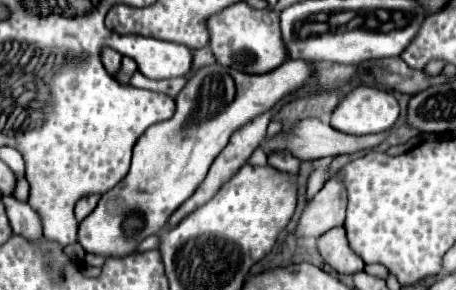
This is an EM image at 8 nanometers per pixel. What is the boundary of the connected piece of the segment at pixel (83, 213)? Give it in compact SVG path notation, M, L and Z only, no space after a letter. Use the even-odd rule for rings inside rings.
M90 194L90 196L84 196L82 200L78 200L78 204L76 204L76 218L84 220L96 208L98 200L100 200L100 194Z

